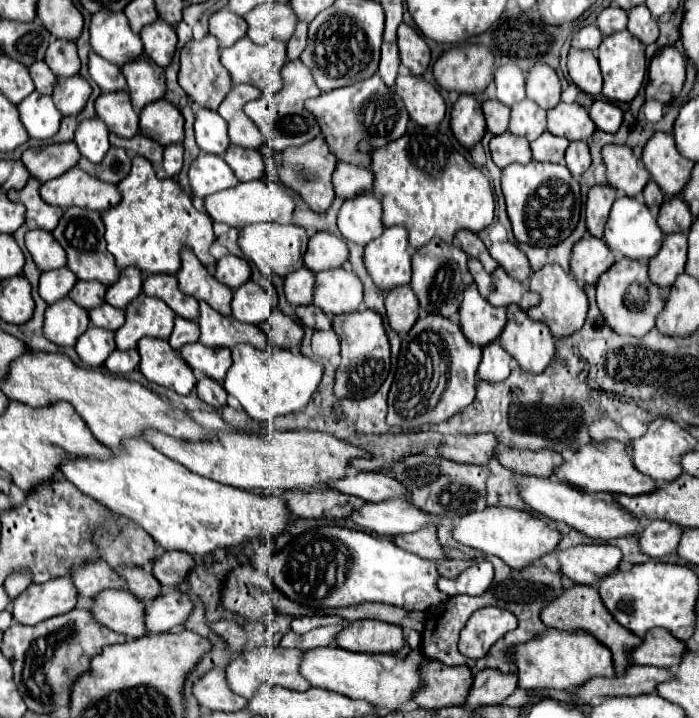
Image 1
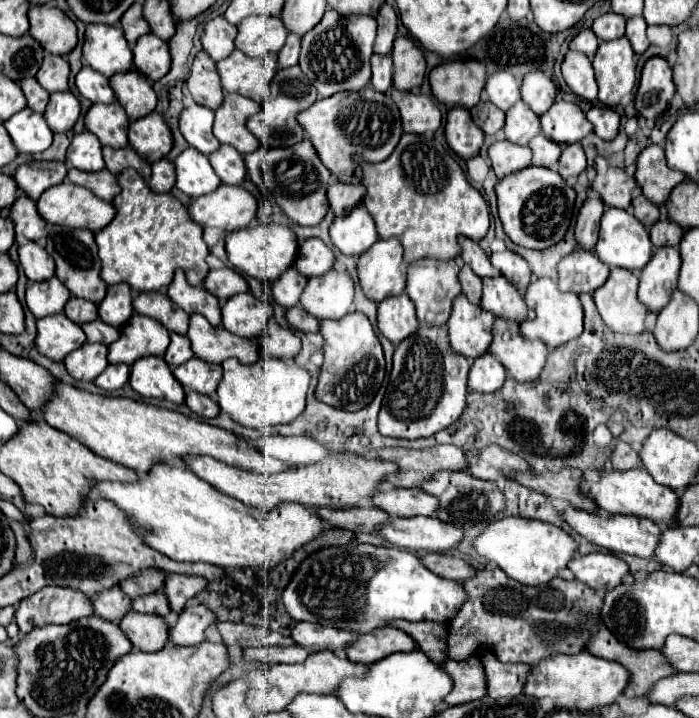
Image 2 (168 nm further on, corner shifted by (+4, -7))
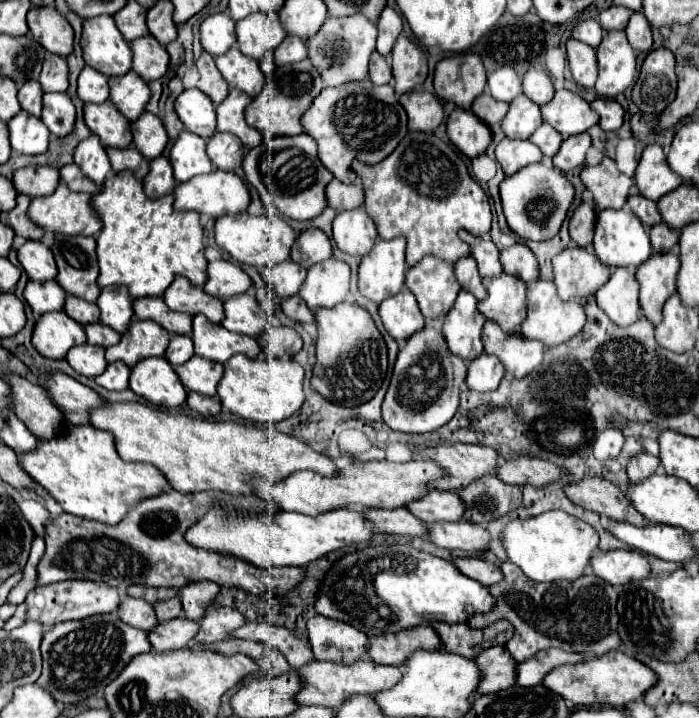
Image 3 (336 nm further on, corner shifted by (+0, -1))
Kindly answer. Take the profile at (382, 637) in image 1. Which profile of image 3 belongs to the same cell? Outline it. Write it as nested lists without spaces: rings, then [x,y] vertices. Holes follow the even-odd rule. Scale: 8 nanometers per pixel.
[[[416,626],[396,634],[372,636],[368,640],[368,656],[378,664],[404,664],[406,656],[414,650],[438,650],[440,638],[430,626]]]

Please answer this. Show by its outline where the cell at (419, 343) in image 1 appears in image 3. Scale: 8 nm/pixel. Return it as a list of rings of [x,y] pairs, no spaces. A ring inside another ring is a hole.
[[[424,326],[400,348],[394,374],[382,404],[382,418],[392,430],[432,432],[444,426],[458,410],[460,386],[466,380],[466,364],[448,350],[440,330]]]

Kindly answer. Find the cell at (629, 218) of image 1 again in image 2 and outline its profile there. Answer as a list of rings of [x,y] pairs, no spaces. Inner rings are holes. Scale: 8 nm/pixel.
[[[606,208],[600,220],[600,236],[594,248],[596,256],[608,264],[608,266],[620,266],[626,270],[642,270],[648,260],[652,258],[652,242],[648,232],[644,230],[644,226],[632,216],[630,210],[616,210],[616,208]]]

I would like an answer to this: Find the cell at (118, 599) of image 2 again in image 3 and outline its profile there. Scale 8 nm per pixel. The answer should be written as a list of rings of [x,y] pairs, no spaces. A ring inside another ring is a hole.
[[[124,596],[118,610],[116,610],[118,618],[134,628],[140,628],[144,632],[152,630],[152,626],[156,626],[156,614],[152,610],[152,606],[148,602],[144,602],[142,598],[132,598],[132,596]]]

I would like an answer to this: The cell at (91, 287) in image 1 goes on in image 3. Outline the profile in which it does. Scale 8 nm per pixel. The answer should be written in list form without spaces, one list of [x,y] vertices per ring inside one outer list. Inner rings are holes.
[[[74,296],[66,298],[64,312],[80,324],[92,324],[100,320],[100,308],[96,306],[96,302],[88,302],[88,300],[74,298]]]

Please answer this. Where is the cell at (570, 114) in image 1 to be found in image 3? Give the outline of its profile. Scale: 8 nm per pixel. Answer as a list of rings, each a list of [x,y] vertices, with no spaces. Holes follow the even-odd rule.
[[[570,90],[556,92],[556,96],[542,106],[542,118],[556,128],[562,138],[582,134],[598,124],[598,114],[590,108],[590,104]]]

